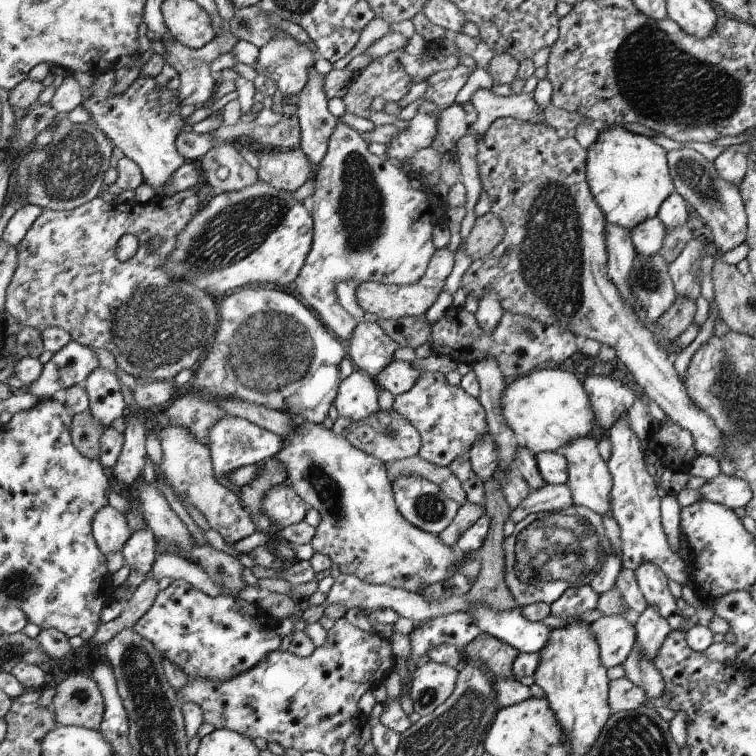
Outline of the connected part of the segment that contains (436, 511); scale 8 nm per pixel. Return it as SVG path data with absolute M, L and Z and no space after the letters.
M416 474L398 476L394 482L391 482L391 486L396 510L407 522L426 533L437 535L442 532L450 525L459 510L459 505L447 498L436 484Z

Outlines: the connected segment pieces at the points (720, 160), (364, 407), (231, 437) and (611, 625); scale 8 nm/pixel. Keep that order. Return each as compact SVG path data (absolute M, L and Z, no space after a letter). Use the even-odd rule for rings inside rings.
M746 142L726 148L718 158L713 160L718 176L724 182L734 184L736 188L740 188L740 182L742 182L742 178L747 174L747 158L752 153L752 148Z
M354 369L348 378L341 381L334 406L339 417L362 421L380 411L379 396L376 380L366 372Z
M224 416L214 424L214 428L210 428L209 448L212 454L214 476L219 479L238 468L256 465L266 459L272 459L282 450L282 446L284 446L284 442L278 434L260 428L244 418Z
M594 615L590 626L606 668L624 664L636 644L636 628L624 616Z

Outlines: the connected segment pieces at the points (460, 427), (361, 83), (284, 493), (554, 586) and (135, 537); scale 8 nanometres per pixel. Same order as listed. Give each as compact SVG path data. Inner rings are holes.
M440 372L420 374L411 390L394 398L393 410L418 430L422 448L416 456L438 467L449 467L488 432L482 404L459 385L450 386L445 375Z
M394 50L394 52L390 52L385 56L376 58L364 70L355 74L351 88L348 88L348 94L342 98L346 104L346 112L360 118L369 119L370 113L373 111L372 102L375 98L380 97L386 103L398 103L410 91L416 82L408 76L406 70L400 64L400 60L398 60L398 56L402 52L404 50Z
M286 484L272 486L262 500L262 512L274 526L282 529L305 521L309 508L291 486Z
M572 504L566 510L554 513L532 513L516 523L514 533L503 542L506 564L506 587L512 594L517 607L542 602L552 605L568 588L590 585L592 578L602 570L604 562L612 554L612 544L606 536L603 518L589 508Z
M142 528L140 532L136 530L122 548L122 556L126 559L130 570L138 570L140 574L148 574L152 569L152 564L156 560L155 537L149 528Z

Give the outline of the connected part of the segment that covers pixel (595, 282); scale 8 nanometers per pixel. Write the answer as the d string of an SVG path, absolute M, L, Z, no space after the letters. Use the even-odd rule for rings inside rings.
M502 117L498 118L498 120L494 120L492 126L488 128L488 132L486 132L484 136L480 136L480 138L482 138L482 140L476 140L478 148L476 154L476 161L479 169L478 175L480 182L482 182L484 192L488 194L491 203L491 214L498 216L498 218L502 220L506 234L502 243L498 244L488 256L473 261L468 270L464 272L461 287L464 288L466 294L472 294L472 296L476 296L476 298L480 300L486 292L494 292L494 294L498 296L503 310L509 310L510 312L514 312L514 314L522 314L522 316L532 318L532 320L540 320L540 322L544 322L544 324L554 324L554 326L565 328L569 332L572 332L572 335L579 340L593 339L597 342L602 342L602 344L606 344L606 346L612 346L612 348L616 350L615 356L618 356L618 360L620 360L620 362L632 372L634 381L636 381L636 384L640 385L640 388L644 390L648 395L648 398L650 398L651 401L656 402L670 420L674 420L678 426L688 430L688 432L692 434L694 448L698 450L699 455L708 455L714 458L714 460L720 462L720 458L724 458L728 452L726 452L726 442L724 442L724 438L722 438L722 432L720 432L720 430L716 428L716 424L714 424L714 418L710 418L702 408L698 408L698 406L690 400L690 396L688 396L688 392L686 392L685 380L682 380L682 378L678 376L678 372L676 372L676 368L674 368L673 359L671 359L666 352L662 352L662 348L660 348L658 344L654 344L654 336L650 334L650 330L638 320L634 308L632 308L632 306L620 296L618 288L614 286L614 282L608 277L606 251L607 221L600 206L596 203L592 192L590 192L587 182L587 150L578 144L578 140L576 140L575 137L558 138L556 128L552 128L552 126L547 123L532 124L532 122L524 122L524 120L516 120L516 118L511 117Z

